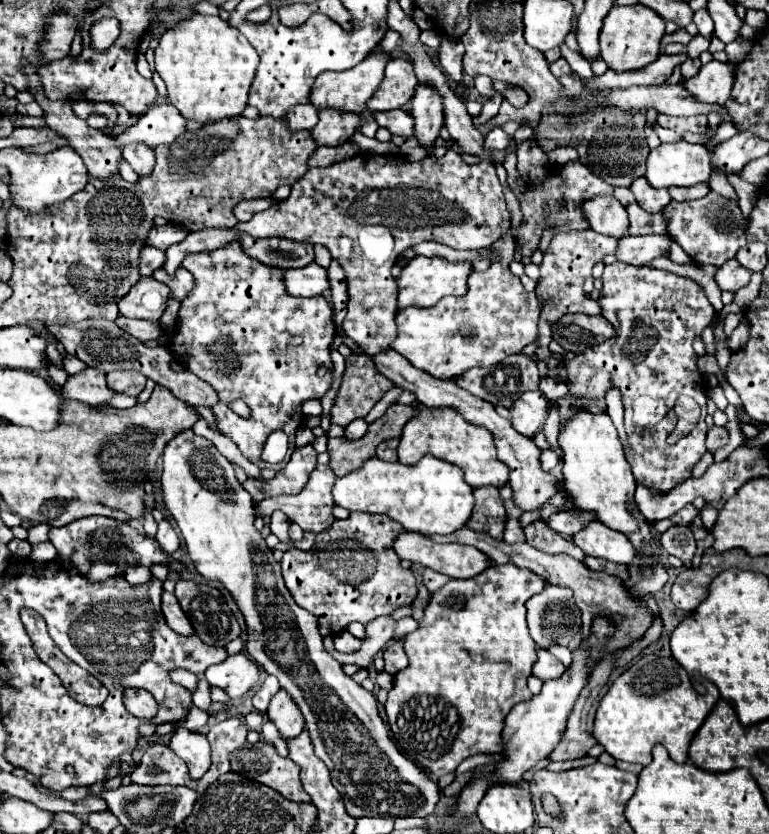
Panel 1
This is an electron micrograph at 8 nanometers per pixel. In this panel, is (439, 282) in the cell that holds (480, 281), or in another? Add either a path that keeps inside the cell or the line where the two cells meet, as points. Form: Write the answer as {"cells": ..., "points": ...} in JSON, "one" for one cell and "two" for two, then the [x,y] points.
{"cells":"two","points":[[398,311],[404,310],[409,306],[430,308],[435,306],[444,297],[463,296],[463,294],[467,293],[468,277],[472,274],[472,271]]}

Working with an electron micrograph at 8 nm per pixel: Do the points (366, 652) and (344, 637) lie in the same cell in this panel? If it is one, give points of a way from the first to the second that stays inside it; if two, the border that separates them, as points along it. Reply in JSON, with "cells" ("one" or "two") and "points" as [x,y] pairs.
{"cells":"two","points":[[334,636],[333,642],[335,649],[345,654],[354,654],[355,652],[358,652],[359,648],[361,648],[362,643],[364,642],[363,639]]}

